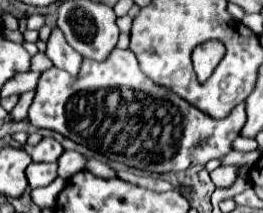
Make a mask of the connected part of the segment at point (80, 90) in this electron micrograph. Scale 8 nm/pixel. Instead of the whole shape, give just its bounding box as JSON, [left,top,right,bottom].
[29,49,245,173]

